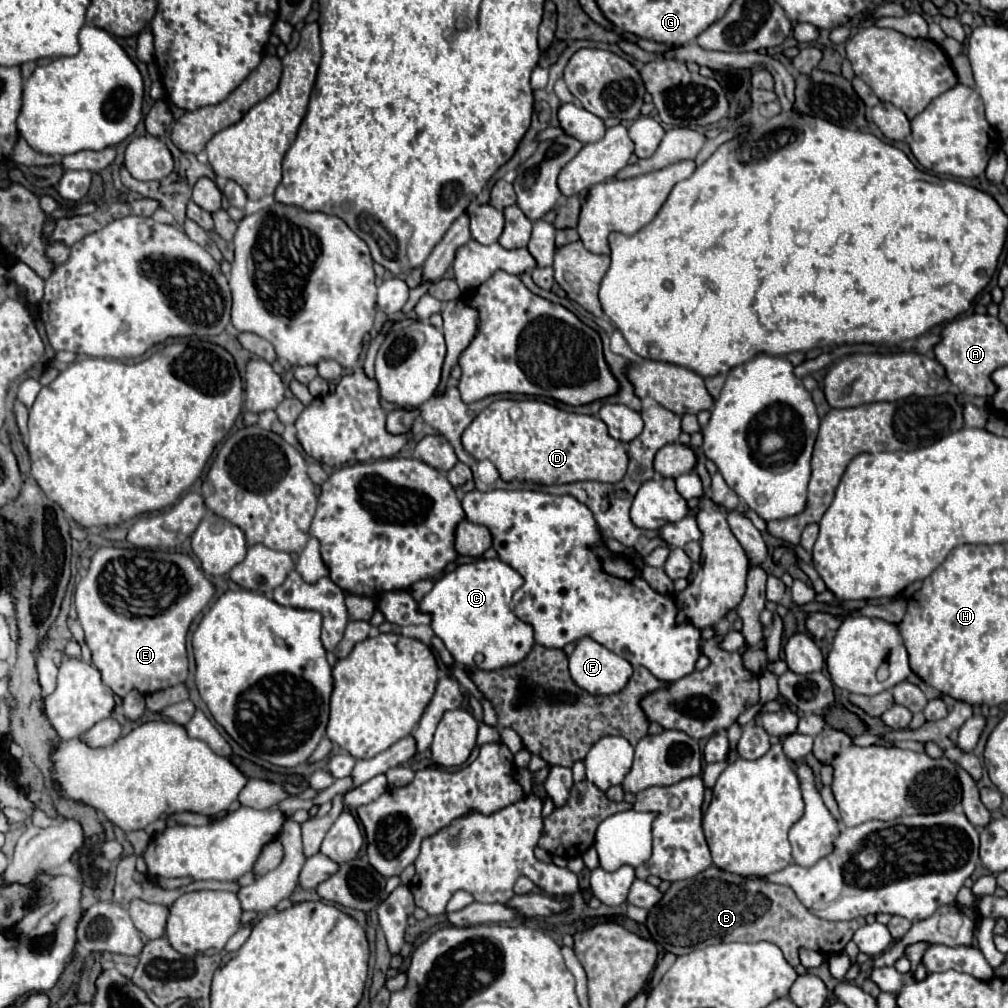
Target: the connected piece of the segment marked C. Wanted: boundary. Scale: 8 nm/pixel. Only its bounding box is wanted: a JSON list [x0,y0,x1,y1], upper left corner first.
[418,559,534,669]

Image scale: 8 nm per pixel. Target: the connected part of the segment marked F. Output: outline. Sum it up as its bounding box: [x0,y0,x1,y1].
[568,637,632,695]

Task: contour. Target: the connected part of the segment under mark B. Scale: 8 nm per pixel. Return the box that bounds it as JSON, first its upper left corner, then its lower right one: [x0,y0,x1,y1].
[646,867,866,967]

